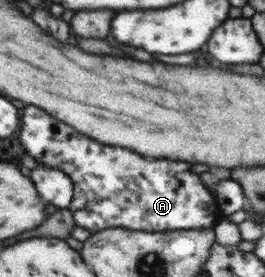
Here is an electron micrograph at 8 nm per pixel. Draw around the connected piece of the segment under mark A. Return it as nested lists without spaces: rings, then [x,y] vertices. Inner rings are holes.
[[[27,106],[21,120],[19,138],[33,160],[49,164],[49,168],[57,168],[72,179],[73,195],[68,209],[74,224],[85,230],[188,231],[213,226],[217,218],[222,219],[215,198],[203,188],[199,176],[189,172],[185,162],[149,160],[119,146],[99,144],[35,106]]]

